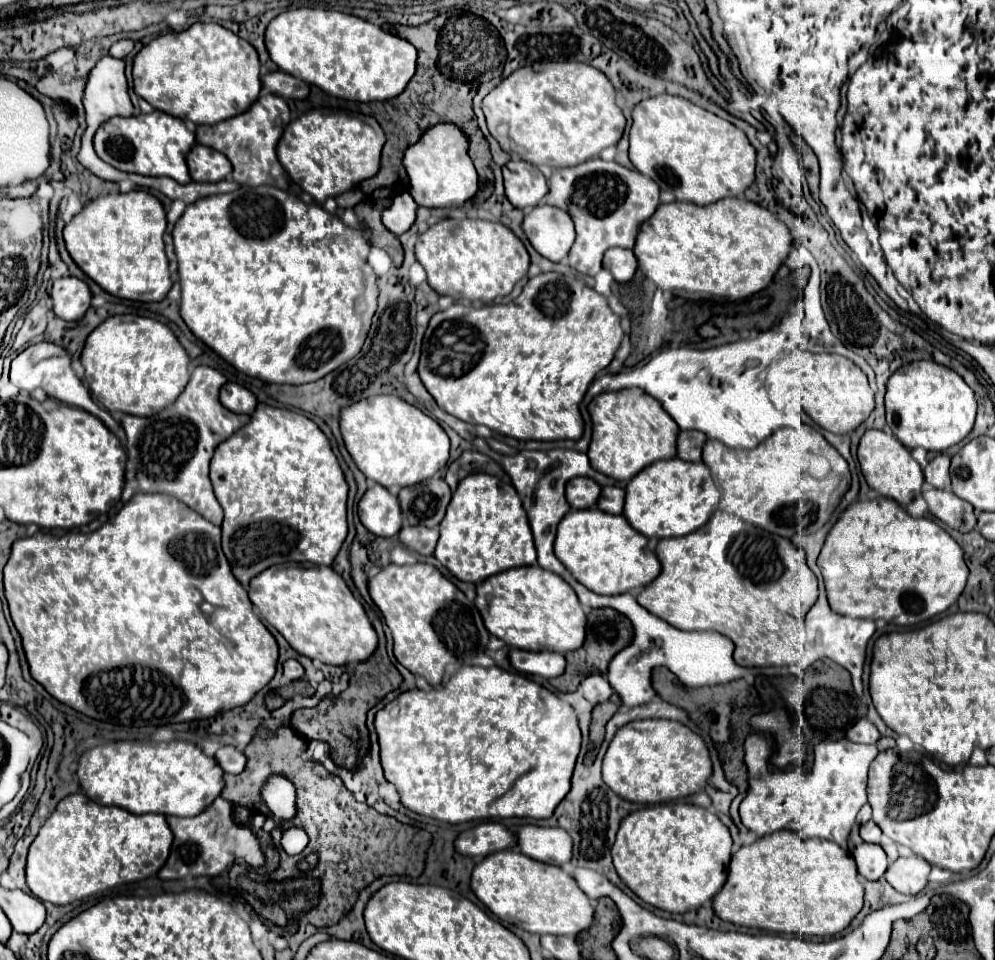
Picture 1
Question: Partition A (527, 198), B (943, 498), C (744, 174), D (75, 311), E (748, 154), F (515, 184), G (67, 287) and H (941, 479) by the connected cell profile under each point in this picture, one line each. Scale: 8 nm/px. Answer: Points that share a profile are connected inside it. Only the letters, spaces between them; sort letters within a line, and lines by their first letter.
A F
B
C E
D G
H

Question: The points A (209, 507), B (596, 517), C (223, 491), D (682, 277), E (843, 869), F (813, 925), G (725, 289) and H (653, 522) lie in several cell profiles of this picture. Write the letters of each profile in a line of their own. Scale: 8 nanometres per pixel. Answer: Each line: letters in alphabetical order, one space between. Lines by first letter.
A
B
C
D G
E F
H

